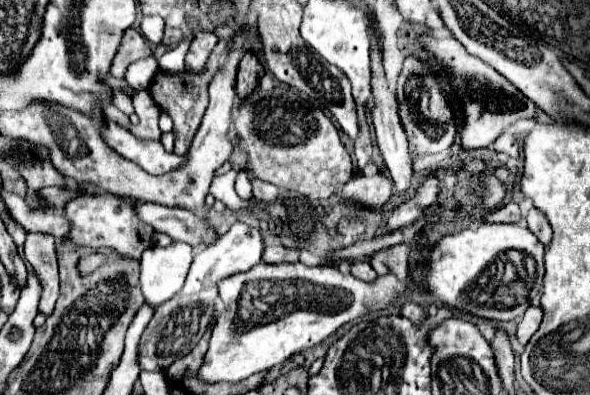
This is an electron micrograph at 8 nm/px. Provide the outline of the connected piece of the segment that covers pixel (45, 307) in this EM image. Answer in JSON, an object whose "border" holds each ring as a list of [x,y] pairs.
{"border":[[[27,233],[25,261],[39,273],[39,279],[43,279],[43,297],[39,301],[39,311],[51,315],[51,309],[59,297],[59,273],[53,237]]]}

